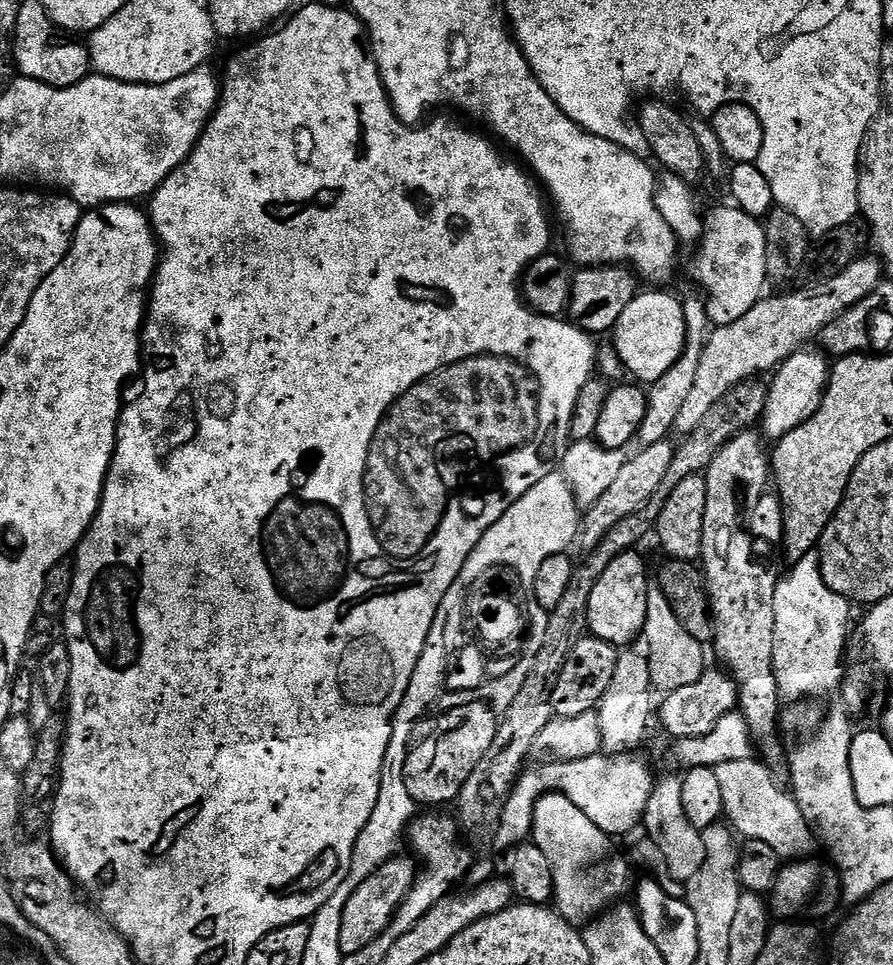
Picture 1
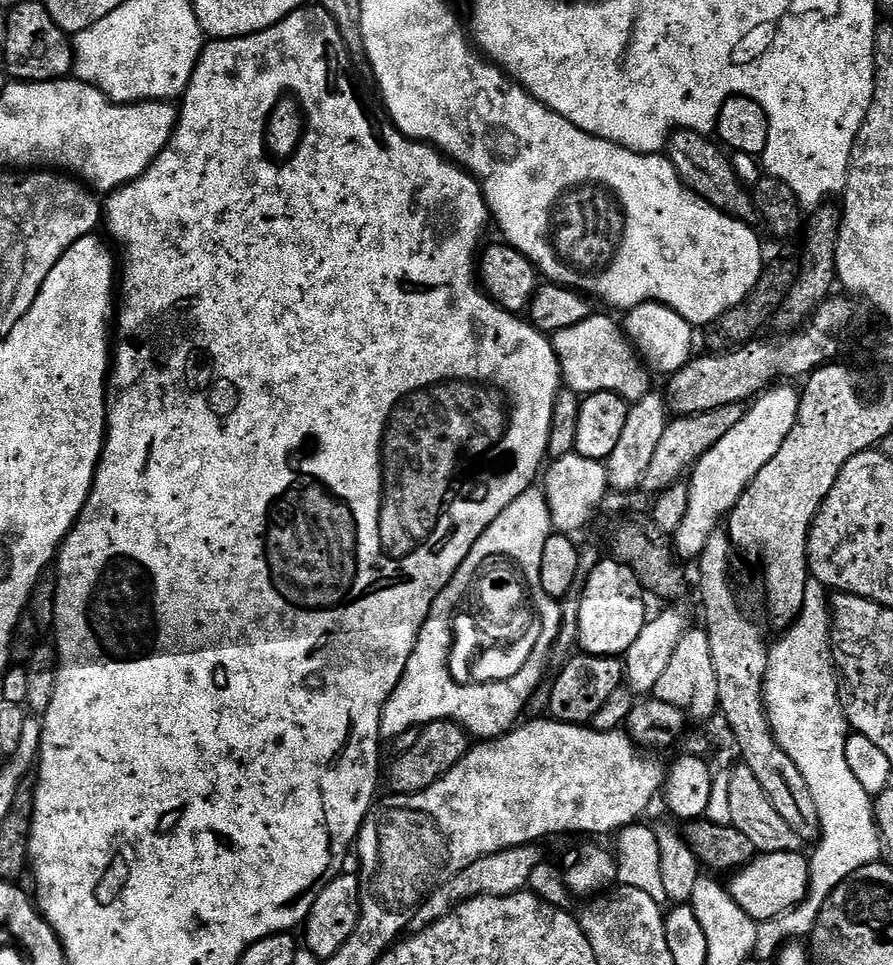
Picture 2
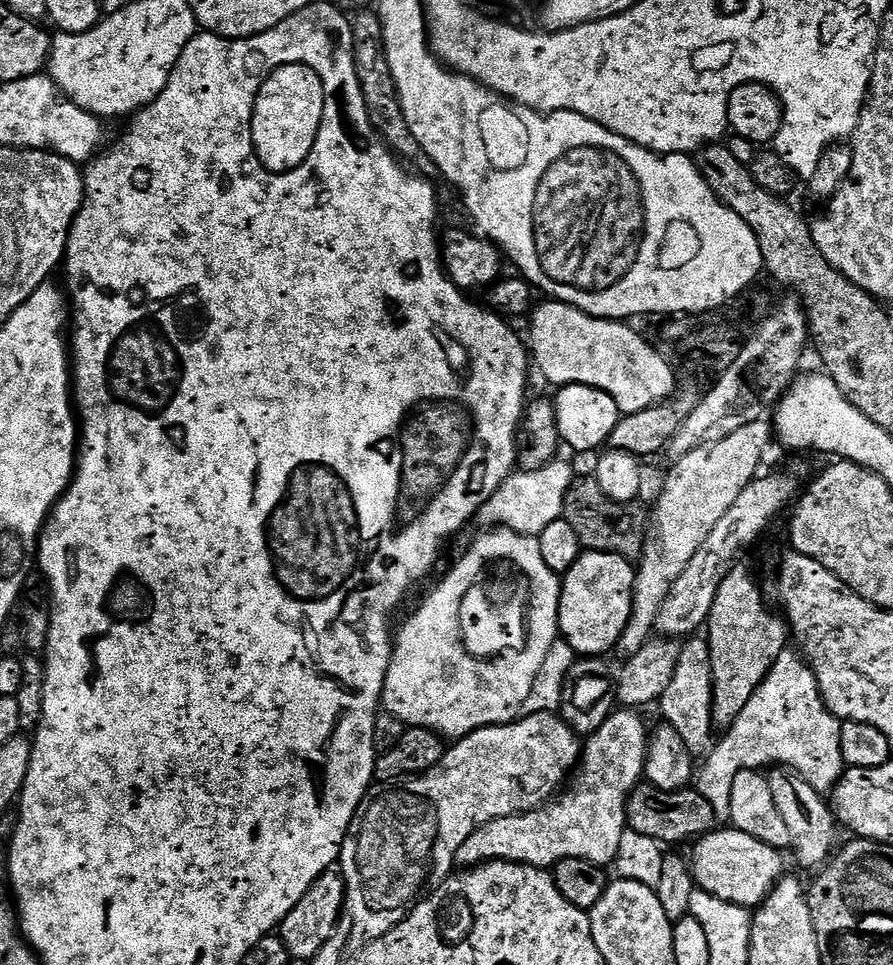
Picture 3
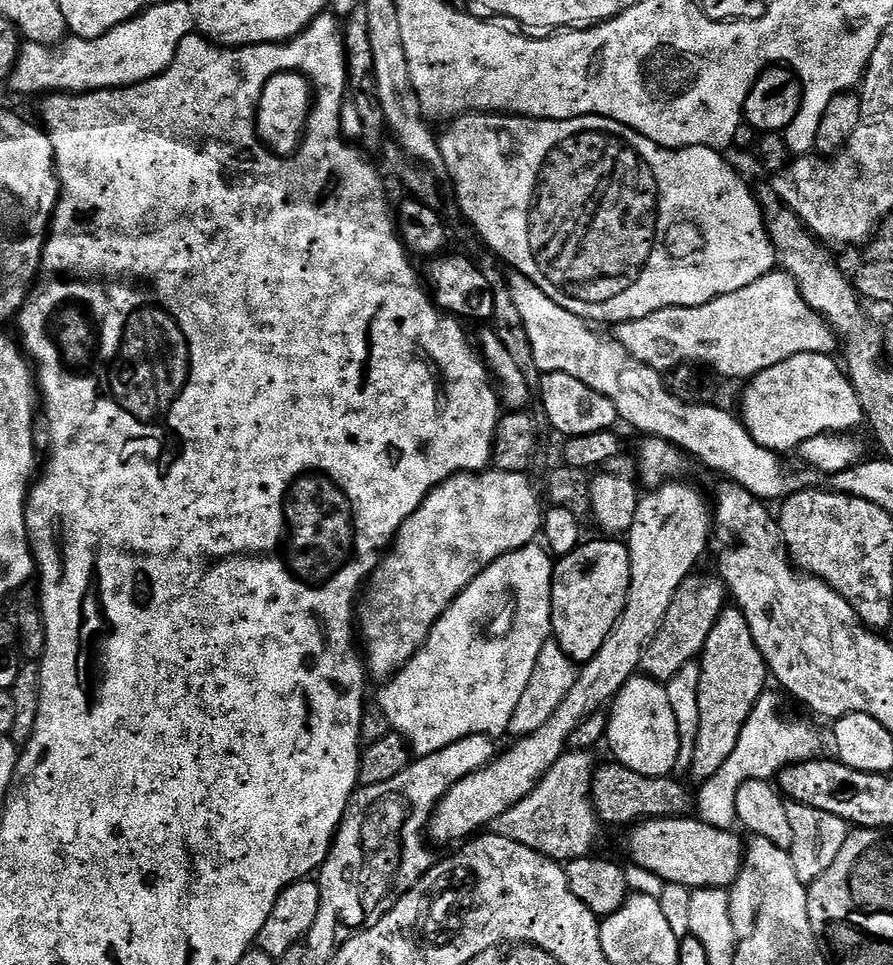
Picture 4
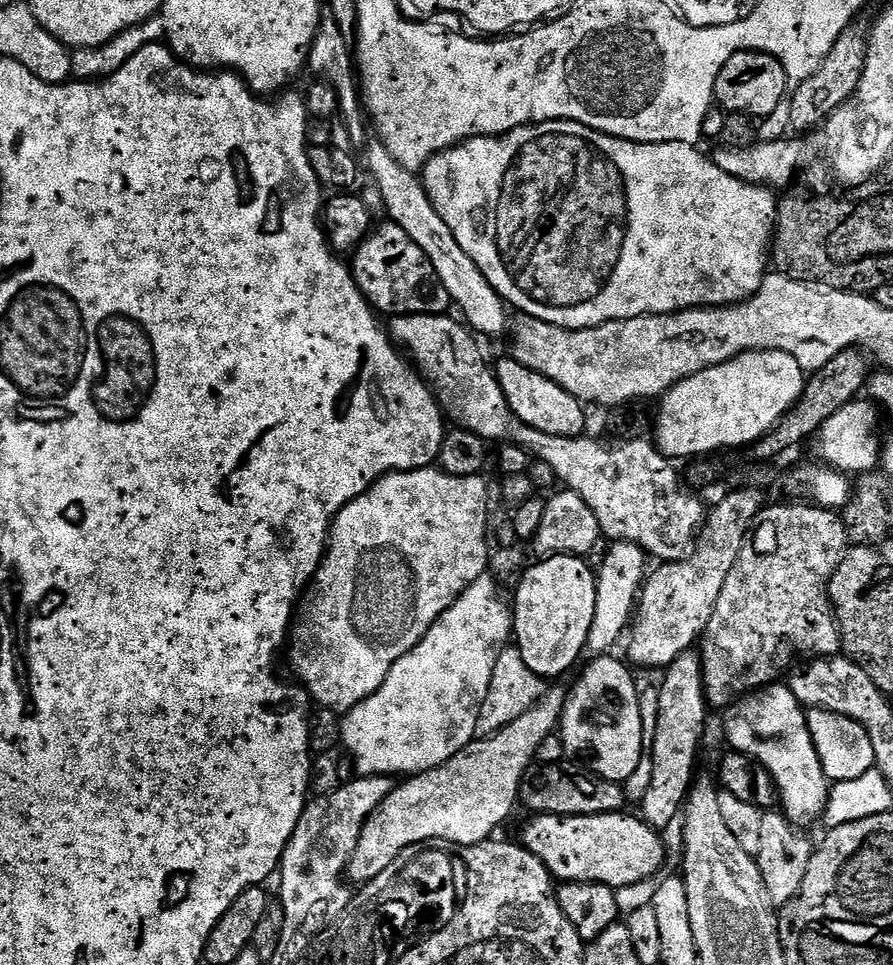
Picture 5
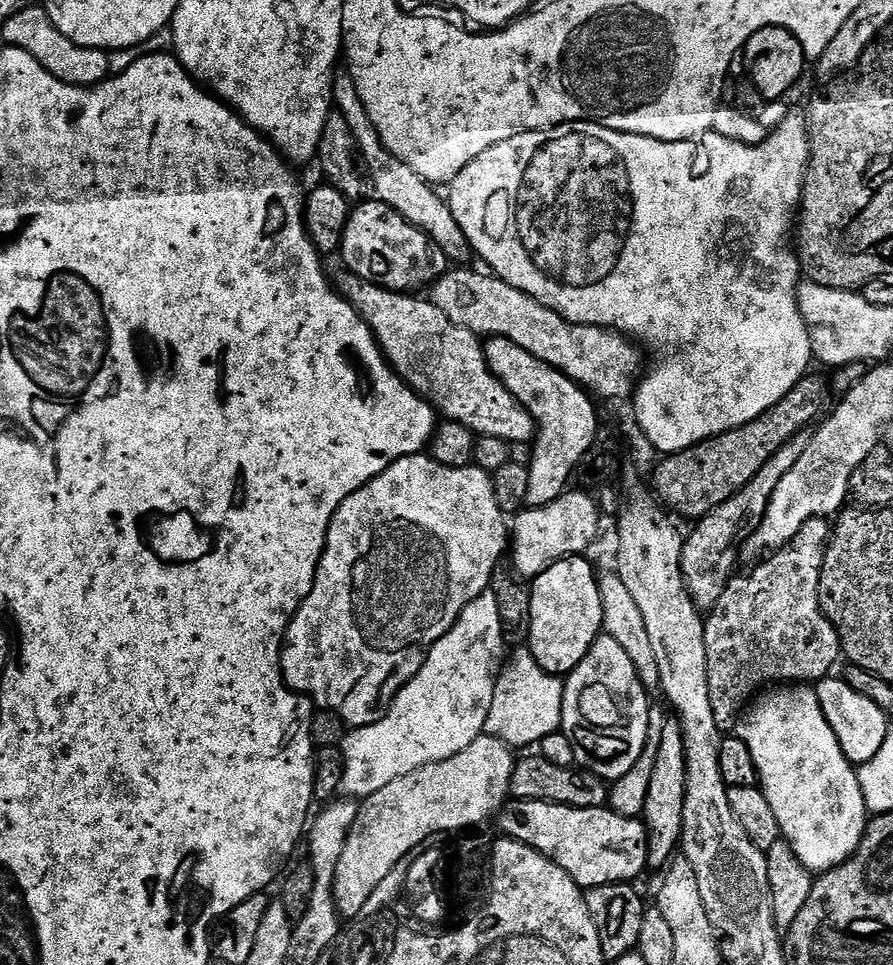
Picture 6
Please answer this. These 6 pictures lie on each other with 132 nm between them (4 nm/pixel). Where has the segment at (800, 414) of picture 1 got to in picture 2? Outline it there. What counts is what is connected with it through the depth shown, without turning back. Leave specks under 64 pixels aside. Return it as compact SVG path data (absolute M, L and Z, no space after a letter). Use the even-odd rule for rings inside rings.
M773 386L755 397L738 426L723 436L691 469L692 480L687 481L686 518L682 518L682 526L678 526L674 534L674 551L681 561L695 561L700 557L708 539L718 530L738 498L742 498L746 486L750 486L754 474L778 454L782 442L786 442L786 434L794 430L800 392L780 387L784 386Z

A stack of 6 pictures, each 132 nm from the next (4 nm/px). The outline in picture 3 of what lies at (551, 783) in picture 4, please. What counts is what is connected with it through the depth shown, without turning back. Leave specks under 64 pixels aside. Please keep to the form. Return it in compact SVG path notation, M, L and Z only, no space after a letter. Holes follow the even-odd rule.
M630 708L613 710L602 727L583 741L572 789L570 784L563 794L532 812L486 822L486 826L474 830L462 842L455 867L471 870L490 860L505 860L552 870L558 862L570 858L612 866L619 854L622 834L628 828L628 795L645 779L650 724L640 716L643 715L639 711Z

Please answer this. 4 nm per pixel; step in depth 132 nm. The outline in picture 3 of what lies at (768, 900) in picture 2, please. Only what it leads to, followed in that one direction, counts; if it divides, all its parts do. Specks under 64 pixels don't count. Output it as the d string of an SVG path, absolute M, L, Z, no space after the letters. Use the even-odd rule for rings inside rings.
M731 826L721 827L711 835L701 837L695 841L692 850L690 871L697 889L714 894L714 898L722 898L722 902L749 910L763 904L786 872L784 860L780 857L783 856L781 849L766 846L766 842L758 842L758 838L750 838L750 834L739 832Z

